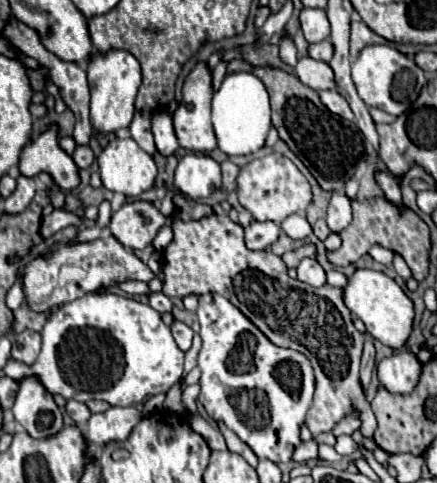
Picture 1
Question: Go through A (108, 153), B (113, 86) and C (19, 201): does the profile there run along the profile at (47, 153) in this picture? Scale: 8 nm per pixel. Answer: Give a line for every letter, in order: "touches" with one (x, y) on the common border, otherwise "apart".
A: apart
B: apart
C: touches (26, 175)

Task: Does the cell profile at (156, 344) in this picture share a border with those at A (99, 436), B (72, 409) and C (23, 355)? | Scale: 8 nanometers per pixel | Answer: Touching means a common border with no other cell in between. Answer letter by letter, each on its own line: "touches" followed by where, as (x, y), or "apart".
A: touches (122, 405)
B: touches (76, 400)
C: touches (37, 356)

